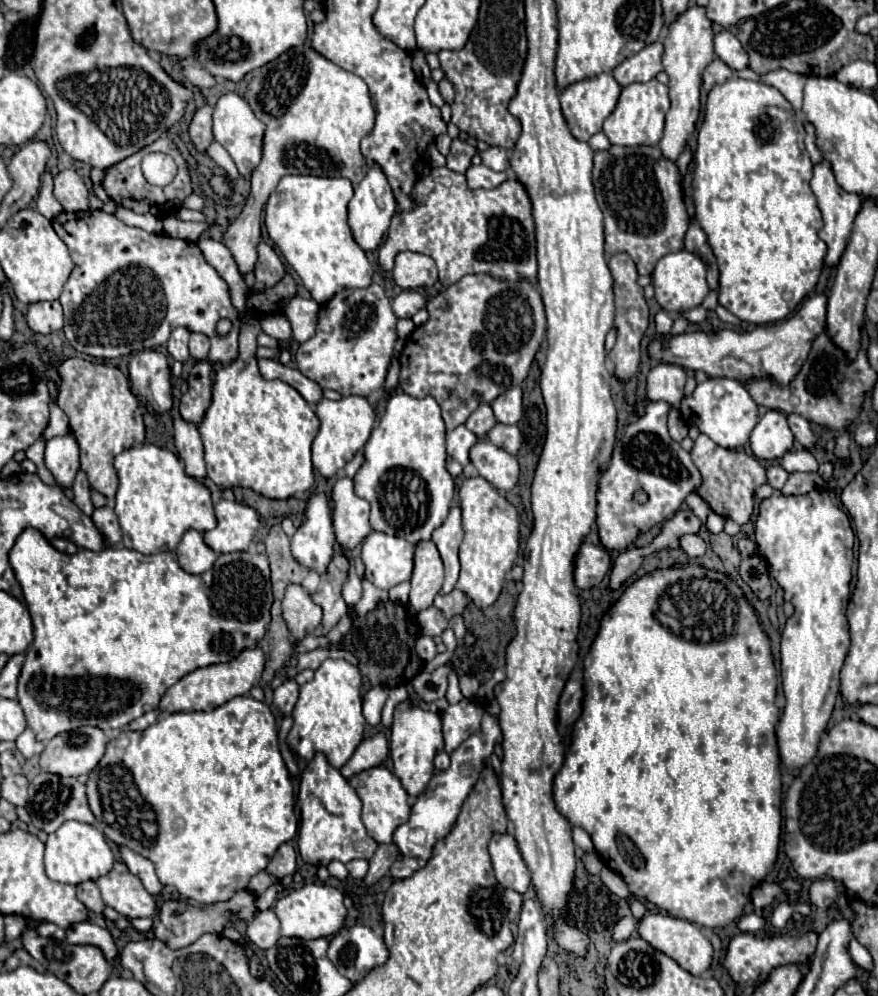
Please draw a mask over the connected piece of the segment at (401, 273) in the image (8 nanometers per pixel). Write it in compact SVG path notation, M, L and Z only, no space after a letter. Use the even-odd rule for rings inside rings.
M400 251L394 261L392 277L402 289L430 287L438 281L434 259L414 251Z

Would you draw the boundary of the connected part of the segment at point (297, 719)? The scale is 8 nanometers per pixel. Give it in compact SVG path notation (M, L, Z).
M326 659L316 669L314 679L300 687L300 697L292 711L294 725L288 735L290 749L306 761L310 761L314 753L322 751L334 767L342 767L364 739L366 721L362 717L360 685L362 673L356 665L346 659Z

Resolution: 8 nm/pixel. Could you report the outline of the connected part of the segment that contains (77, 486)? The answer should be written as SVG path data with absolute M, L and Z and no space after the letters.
M78 469L78 475L76 475L76 481L74 481L74 503L80 507L80 511L84 515L92 515L94 513L94 505L90 501L90 485L88 485L88 479L86 479L86 473L82 469Z

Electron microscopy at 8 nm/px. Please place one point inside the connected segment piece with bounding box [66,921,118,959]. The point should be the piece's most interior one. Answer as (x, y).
(86, 933)

